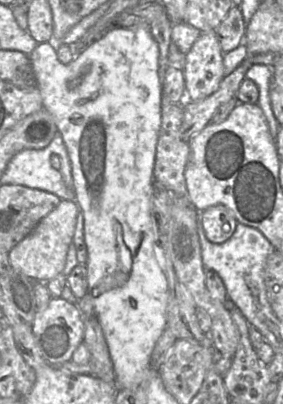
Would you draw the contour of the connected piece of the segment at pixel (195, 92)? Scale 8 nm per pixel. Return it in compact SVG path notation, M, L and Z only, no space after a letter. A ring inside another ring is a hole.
M215 31L201 32L184 58L184 79L190 101L215 93L225 77L224 53Z

